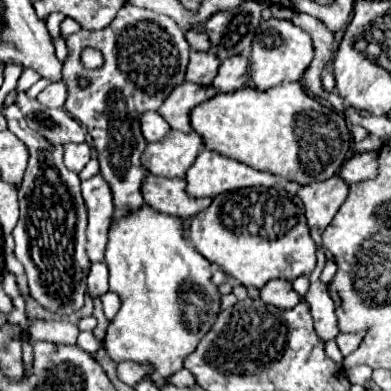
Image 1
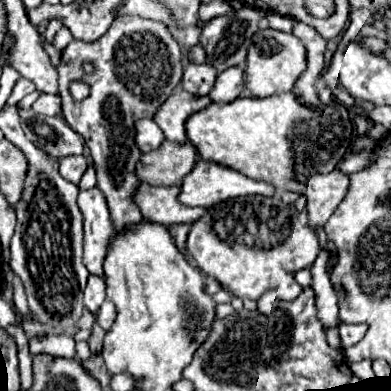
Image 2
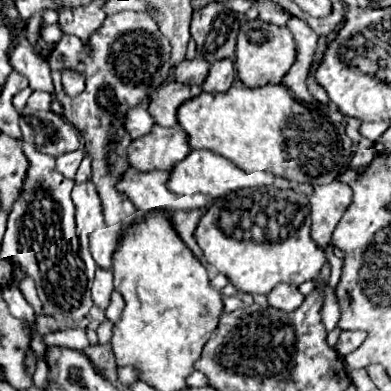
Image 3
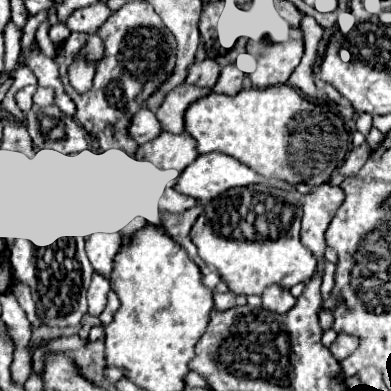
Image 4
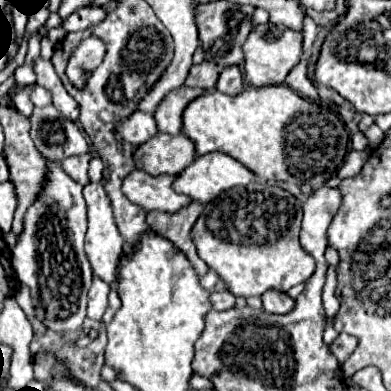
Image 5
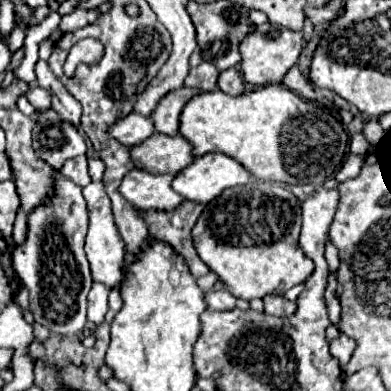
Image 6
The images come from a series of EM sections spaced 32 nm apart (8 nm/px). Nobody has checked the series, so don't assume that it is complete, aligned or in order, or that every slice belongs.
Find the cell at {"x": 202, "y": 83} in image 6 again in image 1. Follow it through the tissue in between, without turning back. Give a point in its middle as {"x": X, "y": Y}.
{"x": 203, "y": 69}

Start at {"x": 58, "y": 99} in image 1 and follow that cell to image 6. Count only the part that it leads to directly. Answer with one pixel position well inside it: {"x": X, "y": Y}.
{"x": 40, "y": 99}

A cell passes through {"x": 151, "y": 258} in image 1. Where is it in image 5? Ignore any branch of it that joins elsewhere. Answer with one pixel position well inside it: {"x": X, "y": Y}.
{"x": 151, "y": 342}

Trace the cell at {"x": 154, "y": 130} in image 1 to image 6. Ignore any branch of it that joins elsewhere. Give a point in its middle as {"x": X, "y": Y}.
{"x": 132, "y": 130}

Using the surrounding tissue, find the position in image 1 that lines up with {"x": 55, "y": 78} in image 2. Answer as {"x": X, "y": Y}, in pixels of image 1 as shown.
{"x": 58, "y": 69}

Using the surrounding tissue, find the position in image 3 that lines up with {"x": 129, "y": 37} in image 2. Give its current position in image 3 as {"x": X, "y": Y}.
{"x": 124, "y": 34}

